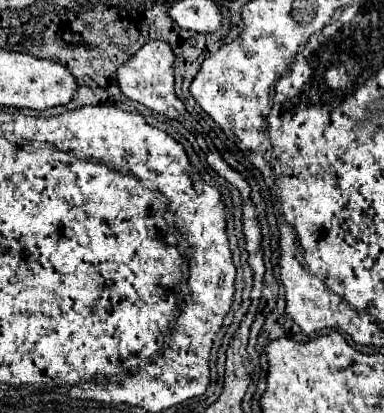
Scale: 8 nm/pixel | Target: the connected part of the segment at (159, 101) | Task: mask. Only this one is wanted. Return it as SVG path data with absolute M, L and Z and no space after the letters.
M151 40L147 42L133 58L129 58L129 62L125 62L119 70L117 70L117 78L119 78L119 86L121 92L129 98L135 100L159 114L165 114L167 118L181 118L187 114L183 102L175 96L175 76L173 76L173 64L175 64L175 54L169 46L169 42L165 40Z

